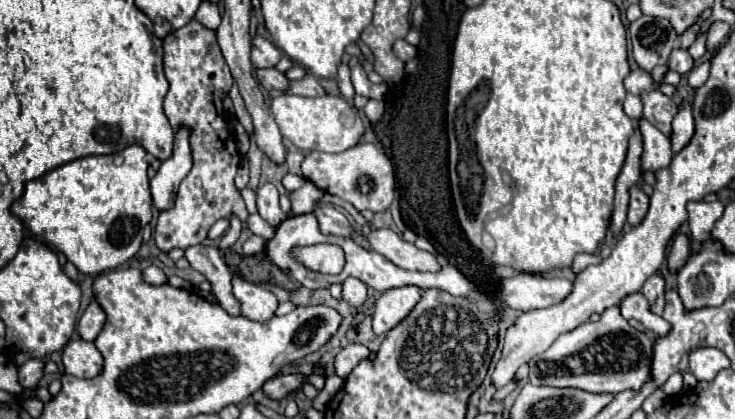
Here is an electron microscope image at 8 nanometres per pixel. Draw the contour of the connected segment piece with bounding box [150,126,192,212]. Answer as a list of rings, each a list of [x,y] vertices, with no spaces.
[[[180,126],[174,136],[174,154],[170,160],[162,162],[156,176],[150,180],[150,192],[154,206],[164,212],[174,206],[176,190],[184,176],[192,168],[192,156],[190,156],[190,130],[188,126]]]

